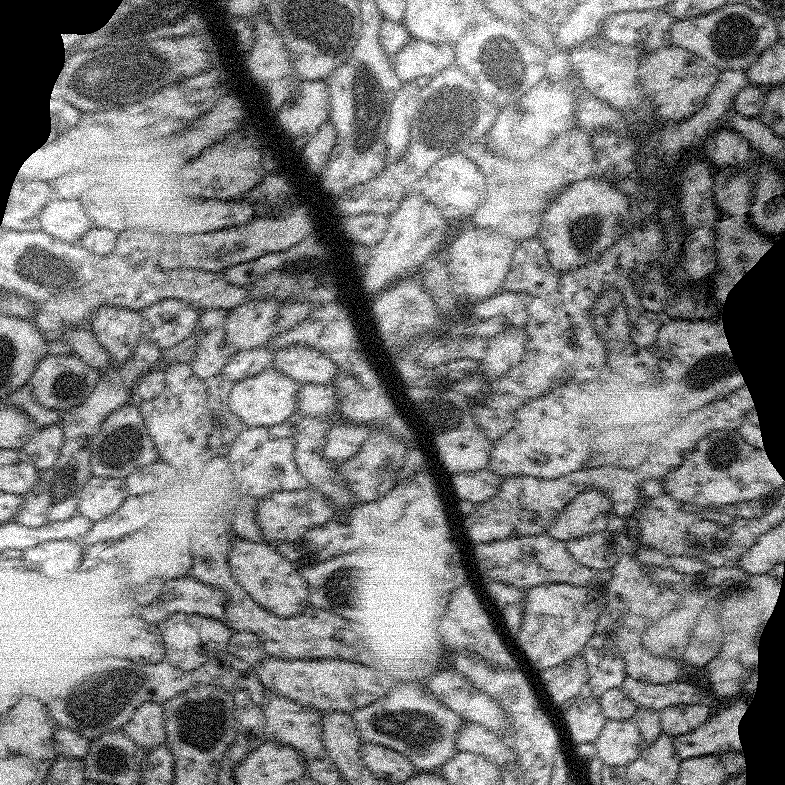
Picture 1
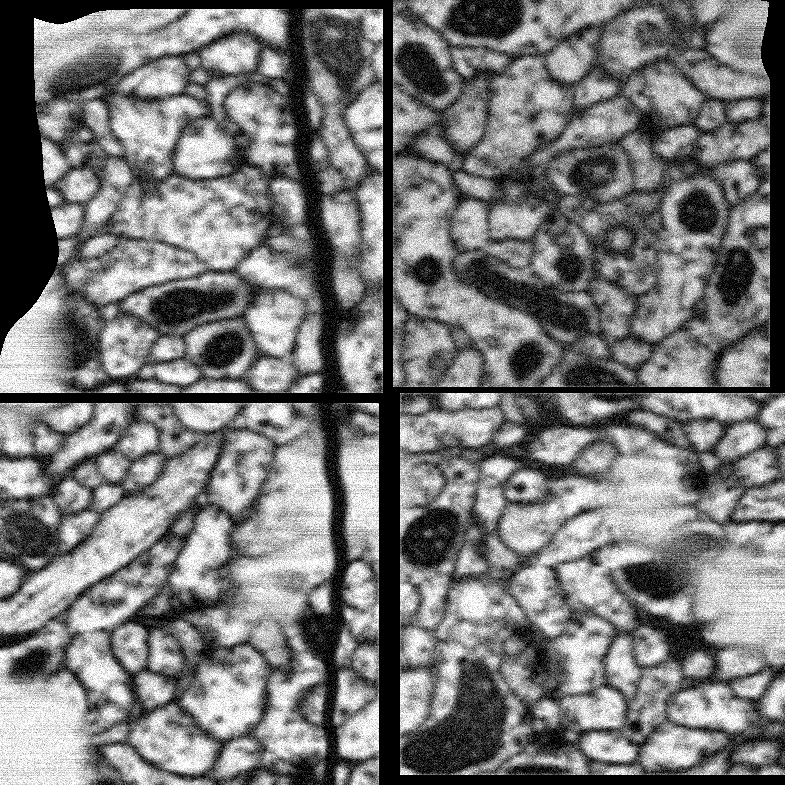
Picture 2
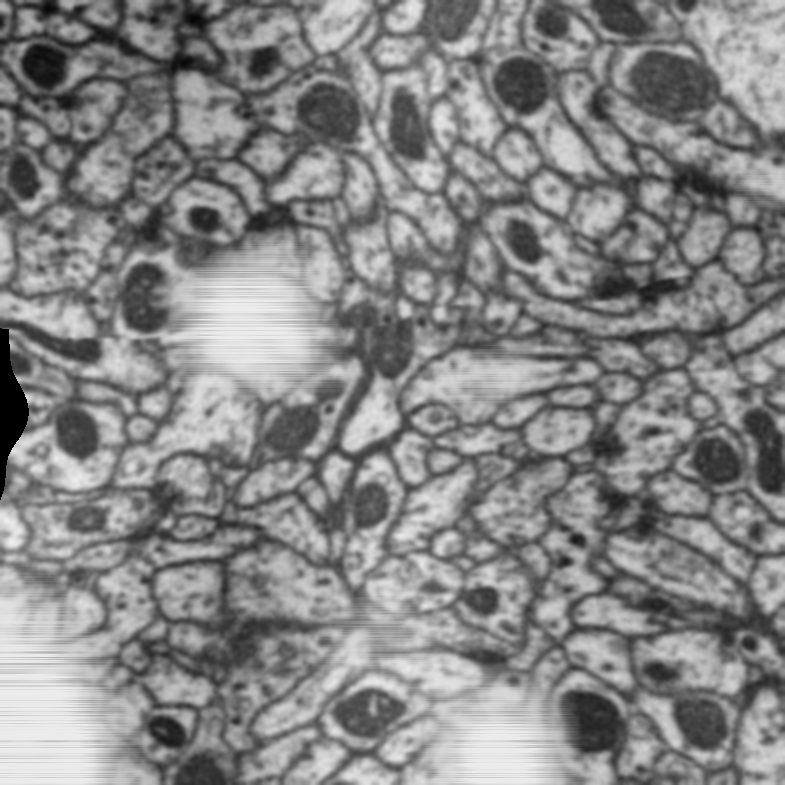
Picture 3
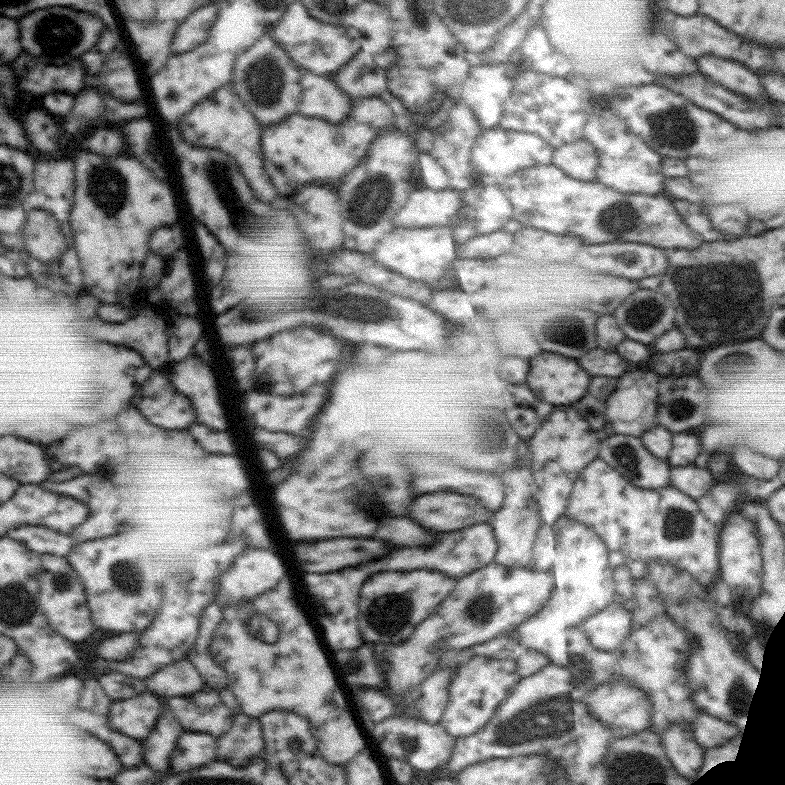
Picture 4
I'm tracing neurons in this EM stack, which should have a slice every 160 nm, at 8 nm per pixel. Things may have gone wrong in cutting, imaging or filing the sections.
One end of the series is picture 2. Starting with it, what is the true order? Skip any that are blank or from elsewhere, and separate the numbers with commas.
2, 4, 1, 3

